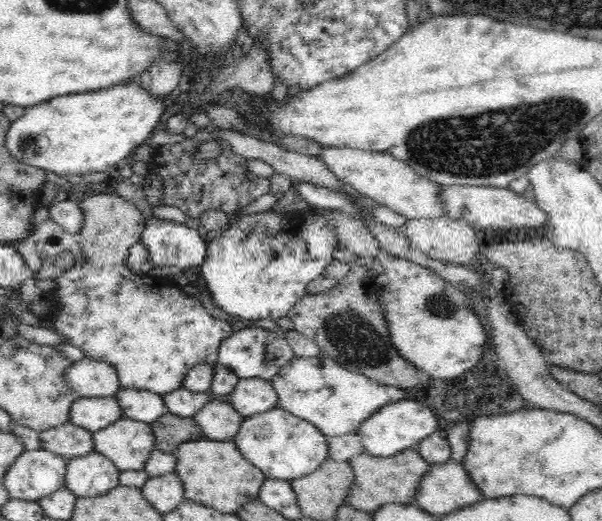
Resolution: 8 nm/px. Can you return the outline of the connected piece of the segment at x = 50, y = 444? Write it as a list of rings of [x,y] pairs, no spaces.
[[[69,421],[61,426],[41,431],[38,436],[41,440],[41,449],[72,459],[94,452],[96,446],[93,445],[92,434],[89,429],[81,428],[80,425]]]

